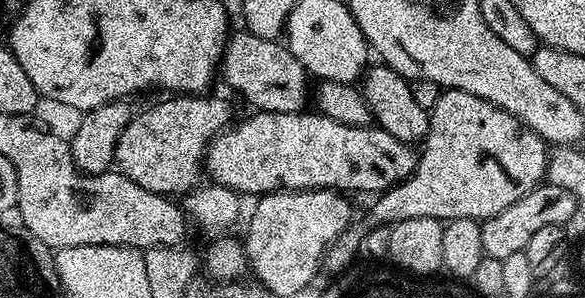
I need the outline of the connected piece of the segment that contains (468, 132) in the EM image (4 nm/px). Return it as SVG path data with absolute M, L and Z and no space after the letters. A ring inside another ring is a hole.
M444 89L439 99L429 111L431 123L427 137L421 143L415 171L398 186L384 190L378 195L379 202L371 206L371 211L364 216L363 222L356 221L348 226L347 231L329 249L325 259L325 270L339 274L355 258L355 253L364 245L368 229L372 226L385 226L399 222L402 218L473 218L486 220L505 212L509 204L521 200L534 186L540 185L547 176L548 143L533 132L528 126L509 112L505 112L481 96L469 92Z

